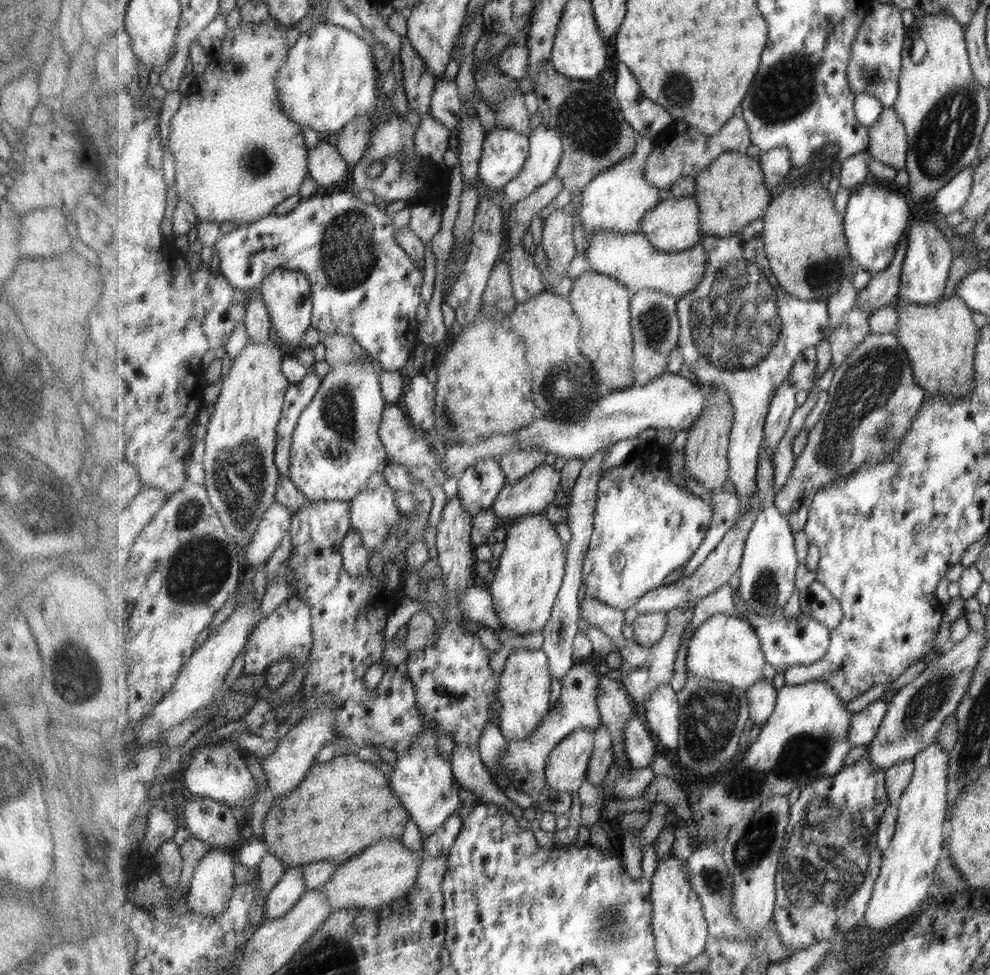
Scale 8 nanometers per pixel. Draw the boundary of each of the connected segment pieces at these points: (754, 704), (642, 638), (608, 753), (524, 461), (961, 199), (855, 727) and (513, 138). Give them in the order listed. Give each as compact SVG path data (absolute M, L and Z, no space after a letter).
M763 678L759 683L749 687L746 695L750 701L750 720L762 728L776 709L777 688L773 686L773 680Z
M637 613L632 626L634 627L635 644L651 648L666 635L668 613Z
M602 724L595 729L594 754L591 757L586 776L588 782L594 786L602 784L613 766L613 743L614 738L611 731L607 730L605 725Z
M515 446L515 450L500 457L500 464L505 472L505 477L507 477L508 485L519 483L523 477L545 465L547 452L542 450L541 447L517 449Z
M968 166L953 180L950 180L949 184L938 190L934 204L940 217L951 214L951 212L961 211L965 206L972 194L974 170Z
M878 699L863 710L854 713L850 722L850 745L870 745L880 729L889 702Z
M499 127L486 136L478 170L487 188L504 188L517 179L530 158L530 134Z

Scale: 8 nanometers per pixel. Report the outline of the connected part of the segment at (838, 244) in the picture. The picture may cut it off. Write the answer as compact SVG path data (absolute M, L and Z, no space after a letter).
M822 177L805 185L784 188L772 200L762 218L765 221L764 241L770 269L778 283L799 300L828 301L839 290L842 280L845 277L853 278L859 268L848 248L844 216L835 208L835 197L829 194L826 186L826 178Z

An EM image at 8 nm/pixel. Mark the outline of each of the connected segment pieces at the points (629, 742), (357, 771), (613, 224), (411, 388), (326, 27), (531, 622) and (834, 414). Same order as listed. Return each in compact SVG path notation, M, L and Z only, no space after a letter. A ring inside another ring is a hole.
M636 713L624 730L626 751L634 768L651 767L655 760L657 748L651 732L647 730L647 722L638 720Z
M353 753L325 763L316 762L306 779L285 800L273 801L265 815L263 836L268 852L291 867L325 860L342 865L384 838L402 838L410 818L410 812L390 785L389 778L373 763L359 760Z
M638 137L634 154L613 168L602 172L581 192L579 220L588 234L599 230L612 230L622 234L637 233L648 212L662 203L659 189L651 186L645 176L645 165L660 138Z
M420 372L407 380L405 395L400 403L413 424L423 431L435 430L435 401L438 389L425 373Z
M319 23L308 32L300 35L292 46L286 64L278 73L277 87L279 98L288 116L302 127L316 130L327 140L328 136L337 134L356 116L375 113L382 103L378 95L377 70L373 57L372 45L362 39L360 34L351 32L333 23Z
M543 513L530 514L511 525L489 588L504 630L519 636L542 631L550 623L566 575L564 542L557 536L556 524L543 517Z
M871 333L836 369L828 393L829 402L820 422L810 431L807 447L797 456L789 481L776 494L776 504L790 520L791 528L795 532L805 531L814 496L821 488L839 483L841 479L855 475L867 465L881 463L901 445L903 437L911 429L911 423L919 415L928 398L925 389L915 380L908 352L896 334Z

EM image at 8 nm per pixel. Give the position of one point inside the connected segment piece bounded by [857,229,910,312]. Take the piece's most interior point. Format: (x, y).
(883, 289)

